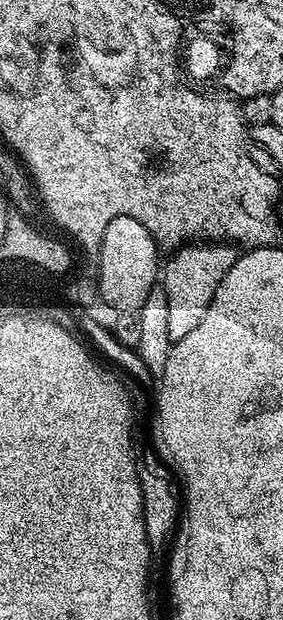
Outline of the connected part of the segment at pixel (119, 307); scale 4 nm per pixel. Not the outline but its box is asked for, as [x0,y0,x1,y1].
[94,215,162,312]

